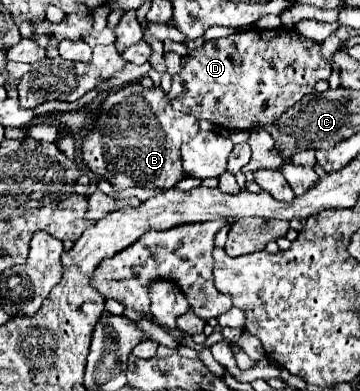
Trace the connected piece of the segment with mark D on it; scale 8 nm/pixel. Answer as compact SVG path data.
M245 29L229 37L205 41L199 49L189 53L183 61L183 69L173 77L173 87L167 93L175 111L207 119L223 129L249 129L249 125L265 125L275 121L285 109L295 105L303 95L315 91L315 83L329 79L331 65L321 57L321 41L303 37L295 29Z

